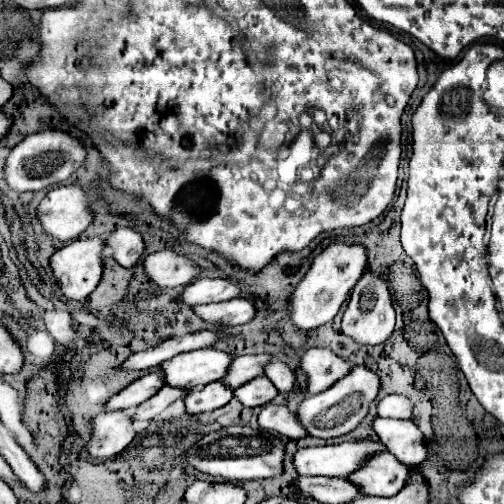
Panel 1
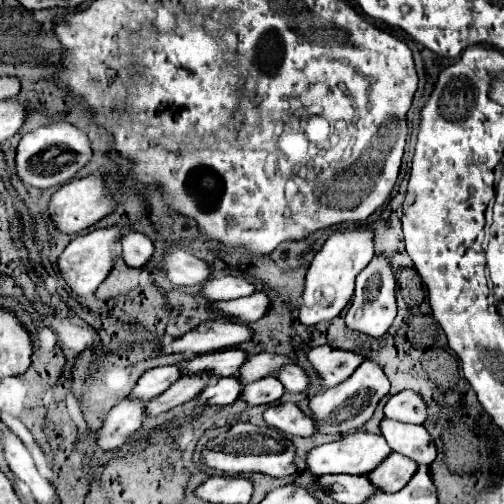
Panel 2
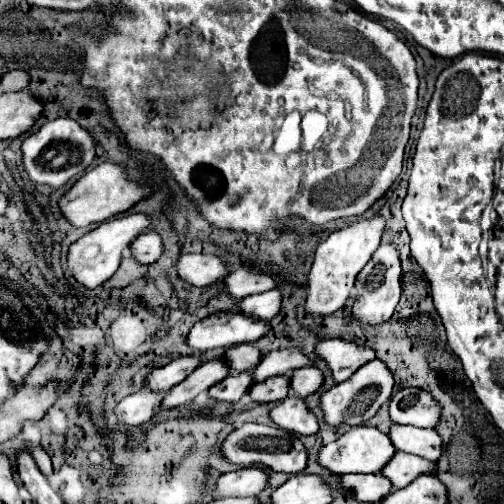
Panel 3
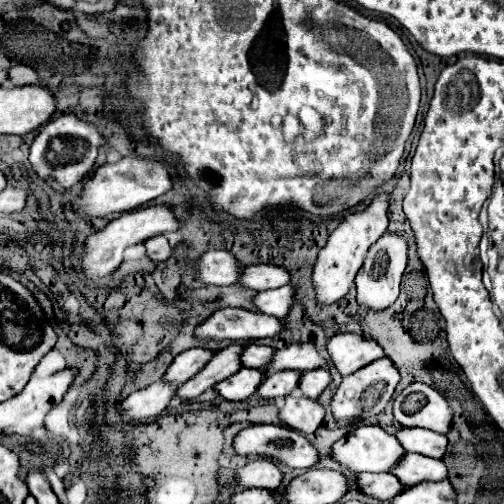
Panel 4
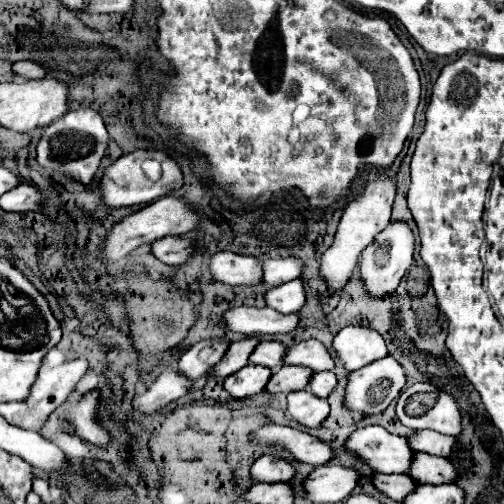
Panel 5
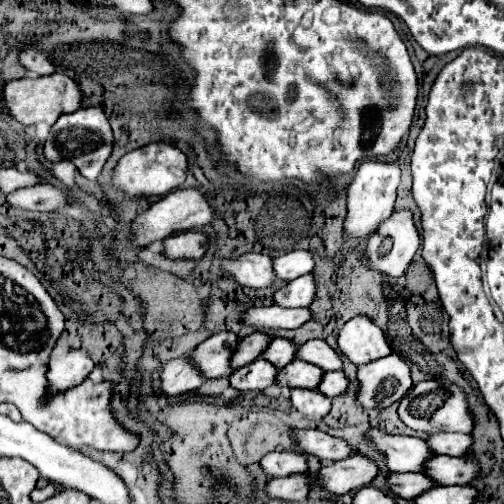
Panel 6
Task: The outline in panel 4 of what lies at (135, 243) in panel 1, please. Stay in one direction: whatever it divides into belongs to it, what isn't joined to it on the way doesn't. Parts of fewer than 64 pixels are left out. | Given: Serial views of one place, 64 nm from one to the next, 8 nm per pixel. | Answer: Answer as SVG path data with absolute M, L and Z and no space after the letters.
M154 236L154 238L146 240L144 244L146 244L146 254L154 262L168 262L172 258L172 254L174 254L174 248L166 240L166 236Z

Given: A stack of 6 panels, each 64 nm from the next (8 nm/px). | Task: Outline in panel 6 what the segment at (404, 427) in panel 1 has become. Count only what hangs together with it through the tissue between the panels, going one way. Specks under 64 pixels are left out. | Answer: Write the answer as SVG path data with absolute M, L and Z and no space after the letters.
M440 432L432 434L428 438L428 444L436 454L448 454L448 456L464 456L468 448L472 448L472 436L470 434L452 434L452 432Z

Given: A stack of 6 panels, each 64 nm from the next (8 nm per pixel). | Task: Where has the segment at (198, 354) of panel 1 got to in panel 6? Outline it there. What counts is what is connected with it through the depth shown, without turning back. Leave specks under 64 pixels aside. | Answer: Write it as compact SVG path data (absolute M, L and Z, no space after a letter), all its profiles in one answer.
M274 338L266 352L262 354L262 358L276 364L276 368L284 368L296 358L296 344L290 342L288 338Z

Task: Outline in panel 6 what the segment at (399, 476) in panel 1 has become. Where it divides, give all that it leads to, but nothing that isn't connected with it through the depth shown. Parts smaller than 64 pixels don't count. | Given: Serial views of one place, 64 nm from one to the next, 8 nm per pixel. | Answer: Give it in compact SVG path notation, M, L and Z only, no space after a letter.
M434 456L426 462L426 474L432 476L442 486L470 484L476 472L480 472L480 468L476 468L476 460L472 460L472 456L460 456L460 458Z

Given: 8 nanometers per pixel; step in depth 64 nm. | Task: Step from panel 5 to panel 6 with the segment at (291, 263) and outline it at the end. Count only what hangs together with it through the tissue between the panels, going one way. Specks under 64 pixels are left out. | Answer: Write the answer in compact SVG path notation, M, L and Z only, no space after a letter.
M292 250L274 260L274 272L280 280L294 280L314 270L314 258L310 250Z

